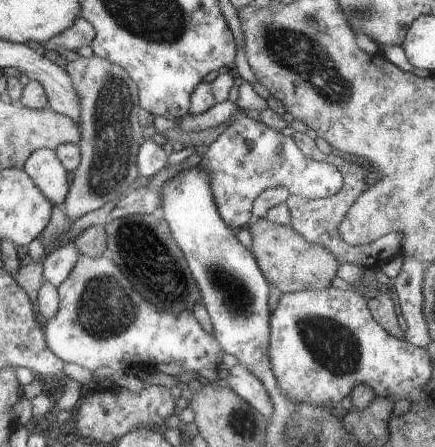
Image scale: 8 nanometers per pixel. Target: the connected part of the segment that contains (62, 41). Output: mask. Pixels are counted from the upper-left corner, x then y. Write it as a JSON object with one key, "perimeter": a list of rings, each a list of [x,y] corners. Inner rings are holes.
{"perimeter":[[[78,17],[70,29],[64,30],[62,34],[47,39],[46,42],[42,42],[41,44],[48,51],[55,51],[62,47],[62,49],[71,49],[77,52],[80,47],[90,46],[95,35],[96,30],[94,26],[83,17]]]}

